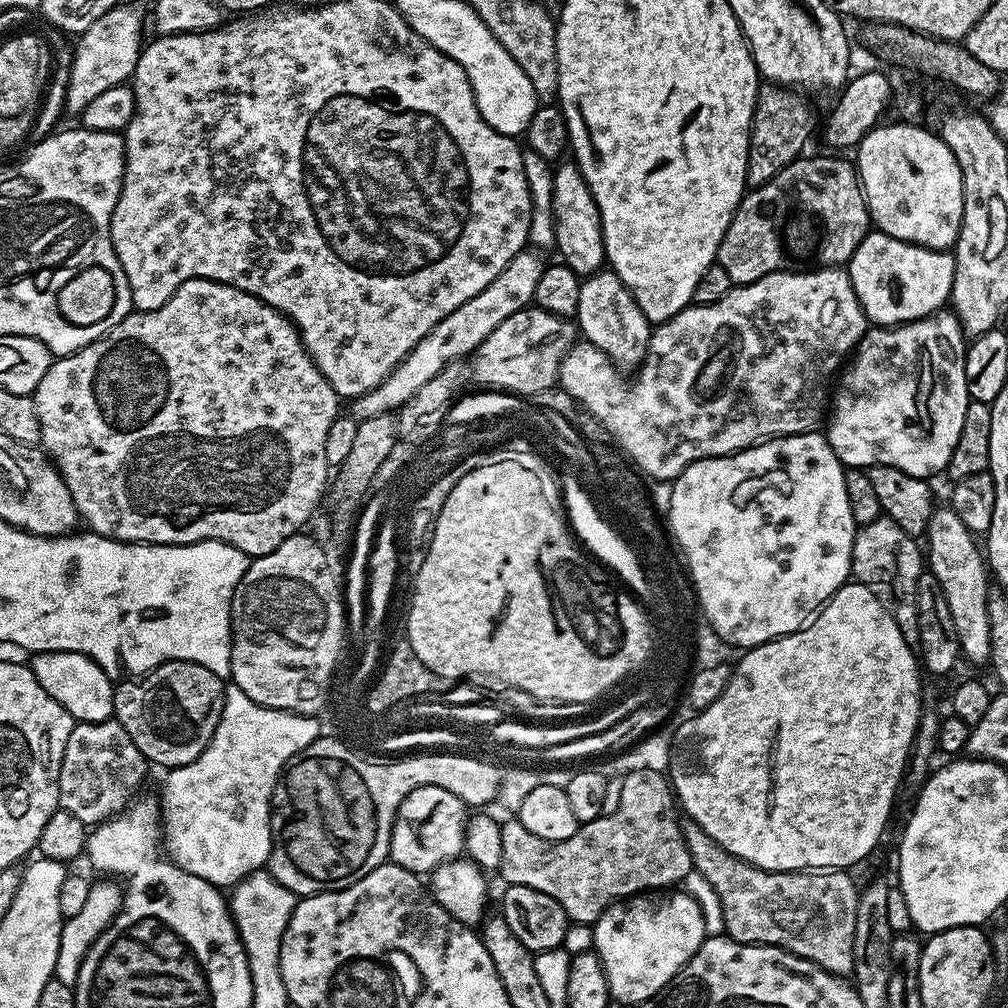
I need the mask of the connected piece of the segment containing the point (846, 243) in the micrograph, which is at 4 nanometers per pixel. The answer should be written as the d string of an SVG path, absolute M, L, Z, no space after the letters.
M812 156L809 160L801 158L785 166L773 180L767 180L762 188L749 191L732 214L730 226L720 243L718 262L732 279L733 285L754 284L772 272L781 271L782 264L768 260L768 252L782 247L784 243L788 243L796 252L804 252L811 246L812 236L808 231L812 228L812 220L820 227L819 263L824 266L847 265L852 251L856 249L858 234L863 233L870 224L868 204L864 200L864 191L860 188L860 178L849 161L847 164L832 156Z

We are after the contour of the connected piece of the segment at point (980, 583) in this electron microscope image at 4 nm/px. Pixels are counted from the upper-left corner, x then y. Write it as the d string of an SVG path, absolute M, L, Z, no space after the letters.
M951 506L944 508L937 507L933 511L932 517L928 519L928 531L926 533L926 541L928 540L928 548L926 544L926 564L930 569L931 575L935 576L936 581L942 586L942 590L946 594L946 602L950 606L950 618L954 618L954 630L958 634L958 642L963 659L969 660L972 664L987 665L990 656L990 618L988 617L988 602L990 592L988 592L988 580L990 584L990 576L986 571L986 560L976 549L973 533L969 532L967 526L962 522L962 518L958 518L958 514L954 514Z

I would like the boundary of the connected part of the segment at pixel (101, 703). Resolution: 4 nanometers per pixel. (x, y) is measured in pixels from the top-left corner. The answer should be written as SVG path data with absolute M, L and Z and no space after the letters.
M38 652L31 657L30 667L38 686L72 715L73 721L102 722L113 719L112 694L114 681L88 656L80 652Z

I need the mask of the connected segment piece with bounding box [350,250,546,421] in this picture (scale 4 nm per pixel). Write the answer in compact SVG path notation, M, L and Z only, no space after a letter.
M536 250L520 252L506 265L502 274L498 274L498 278L494 278L494 282L486 286L486 290L474 294L474 298L442 318L442 322L438 322L438 326L434 326L434 330L430 330L426 338L416 343L414 350L408 352L408 357L374 391L351 401L351 415L357 421L362 421L395 413L408 399L414 398L430 378L437 376L443 368L455 365L459 356L471 357L480 344L486 342L486 338L490 338L490 334L494 334L494 330L498 330L498 326L502 326L506 318L510 318L510 314L518 314L533 303L534 289L538 287L538 278L542 278L546 267L545 261L540 261L539 255L541 253Z

